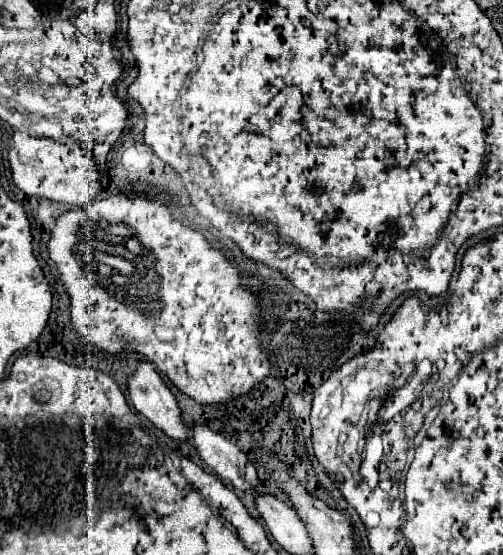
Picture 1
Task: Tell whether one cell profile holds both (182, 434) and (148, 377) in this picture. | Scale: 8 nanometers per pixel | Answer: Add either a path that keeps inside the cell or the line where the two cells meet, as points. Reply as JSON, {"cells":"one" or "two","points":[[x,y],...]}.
{"cells":"one","points":[[169,424]]}

